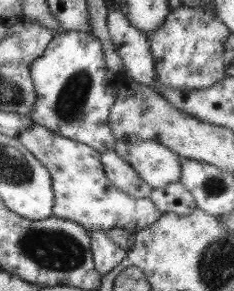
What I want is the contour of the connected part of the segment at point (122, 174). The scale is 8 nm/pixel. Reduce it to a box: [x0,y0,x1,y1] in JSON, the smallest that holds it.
[100,150,151,199]

